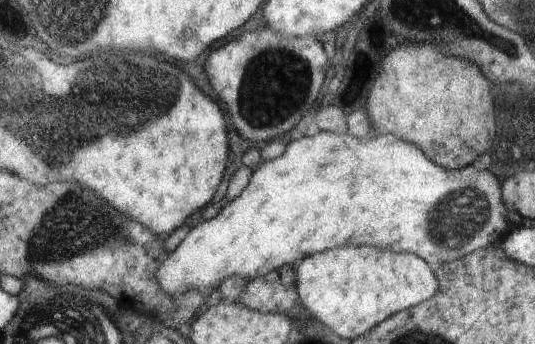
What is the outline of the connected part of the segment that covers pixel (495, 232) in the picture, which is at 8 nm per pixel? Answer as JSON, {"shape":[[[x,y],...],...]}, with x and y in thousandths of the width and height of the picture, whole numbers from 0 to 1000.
{"shape":[[[594,384],[579,401],[557,401],[538,413],[535,436],[523,459],[512,459],[512,465],[497,471],[486,494],[479,494],[479,506],[471,512],[471,529],[464,535],[464,552],[456,552],[449,564],[449,576],[439,576],[437,587],[419,599],[402,631],[359,660],[293,785],[293,811],[303,837],[318,860],[323,860],[327,875],[340,869],[355,846],[376,846],[387,863],[389,849],[398,837],[409,837],[426,805],[445,799],[465,814],[490,805],[507,785],[525,773],[542,773],[553,756],[564,756],[568,747],[600,735],[602,727],[613,727],[613,721],[628,721],[628,715],[688,712],[742,735],[766,735],[794,756],[802,773],[839,765],[888,727],[933,715],[940,680],[953,666],[948,616],[936,584],[933,541],[927,515],[914,494],[899,497],[888,491],[880,477],[858,491],[828,491],[806,474],[800,453],[793,453],[778,424],[759,419],[736,395],[703,395],[703,401],[673,401],[669,407],[650,390],[636,395],[636,390],[621,390],[621,384]]]}

